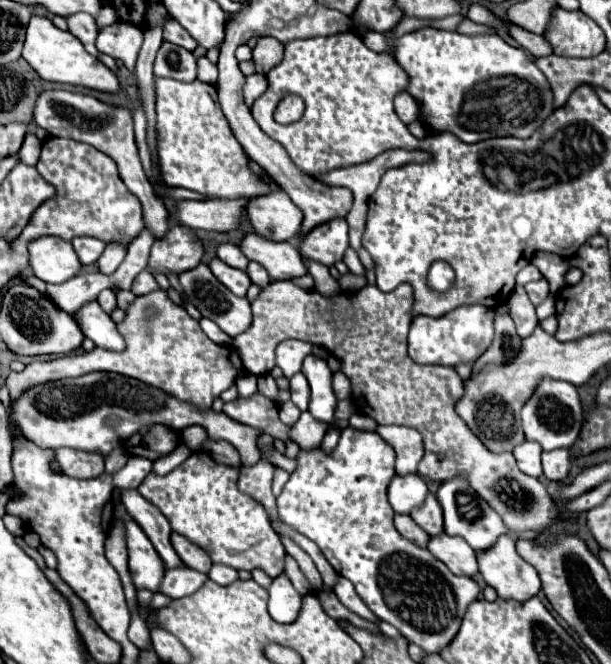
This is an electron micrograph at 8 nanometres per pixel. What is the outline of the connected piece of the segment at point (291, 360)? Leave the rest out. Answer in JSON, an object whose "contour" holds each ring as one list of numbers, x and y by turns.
{"contour":[[289,339,289,341,283,341,277,345,277,351,275,351,275,363,277,367,281,367,283,375,289,379,291,375,295,375,297,371,301,371,301,363,305,359,305,355,309,355,313,349,311,343,305,343,305,341,295,341,295,339]]}

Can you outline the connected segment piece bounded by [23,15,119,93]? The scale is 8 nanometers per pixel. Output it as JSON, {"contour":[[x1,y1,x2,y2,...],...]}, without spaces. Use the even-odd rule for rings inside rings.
{"contour":[[33,15,27,27,27,39,23,47,23,59,29,61,29,65,39,73,41,79,45,81,59,81,59,83,69,83,69,85,79,85,95,91,105,91,105,93,117,93,119,91,119,79,115,77,113,71,109,71,99,59,89,55,83,47,83,43,69,31,57,29,51,19]]}

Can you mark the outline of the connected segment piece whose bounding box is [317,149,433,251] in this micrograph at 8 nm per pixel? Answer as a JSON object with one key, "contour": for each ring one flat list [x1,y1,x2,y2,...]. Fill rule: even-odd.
{"contour":[[391,149,391,151,385,151,381,155,377,155,375,159,367,161,367,163,361,163,361,165,353,165,353,167,345,167,345,169,337,169,337,171,329,171,325,175,319,175,317,179,321,179,323,183,329,183,329,185,341,185,341,187,347,187,353,191,355,195,355,203,353,203,353,211,349,211,347,215,347,223,349,223,349,243,355,251,361,249,361,235,363,235,363,229,365,229,365,219,367,219,368,201,369,197,375,193,377,185,379,185,379,177,391,169,391,167,401,167,405,163,429,163,433,161,433,155,429,155,427,151,407,151,407,149]]}

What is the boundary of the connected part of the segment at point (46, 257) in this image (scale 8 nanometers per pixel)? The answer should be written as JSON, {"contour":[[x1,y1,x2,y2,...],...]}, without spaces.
{"contour":[[39,237,31,241,29,255,35,277,45,283,65,283,83,267,73,251,73,245,57,237]]}

